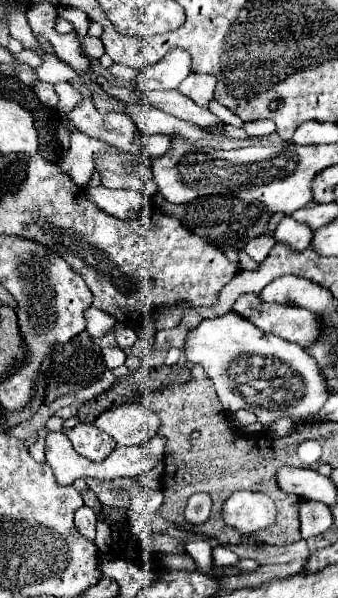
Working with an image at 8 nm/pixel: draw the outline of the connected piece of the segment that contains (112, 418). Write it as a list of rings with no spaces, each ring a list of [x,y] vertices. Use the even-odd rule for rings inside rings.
[[[126,403],[102,413],[96,427],[106,431],[118,445],[140,445],[158,433],[160,417],[140,403]]]

